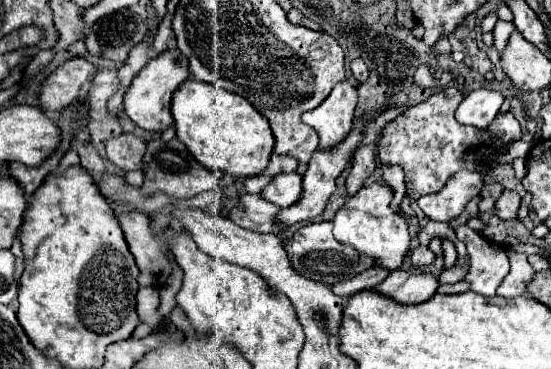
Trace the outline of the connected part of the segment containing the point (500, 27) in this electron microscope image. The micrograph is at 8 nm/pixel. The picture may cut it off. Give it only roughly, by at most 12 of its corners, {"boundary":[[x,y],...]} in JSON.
{"boundary":[[497,20],[493,36],[495,48],[501,54],[505,38],[515,30],[511,22]]}

